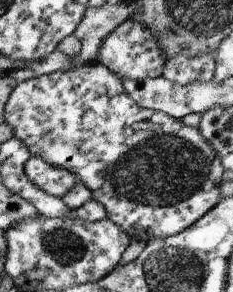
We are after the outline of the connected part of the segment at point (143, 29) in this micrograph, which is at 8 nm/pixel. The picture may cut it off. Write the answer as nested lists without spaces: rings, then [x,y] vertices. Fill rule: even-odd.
[[[128,18],[120,26],[116,26],[104,40],[97,52],[96,62],[106,65],[110,72],[115,72],[121,78],[142,79],[158,78],[165,74],[166,57],[165,50],[159,45],[153,29],[148,28],[144,22],[138,22]]]

